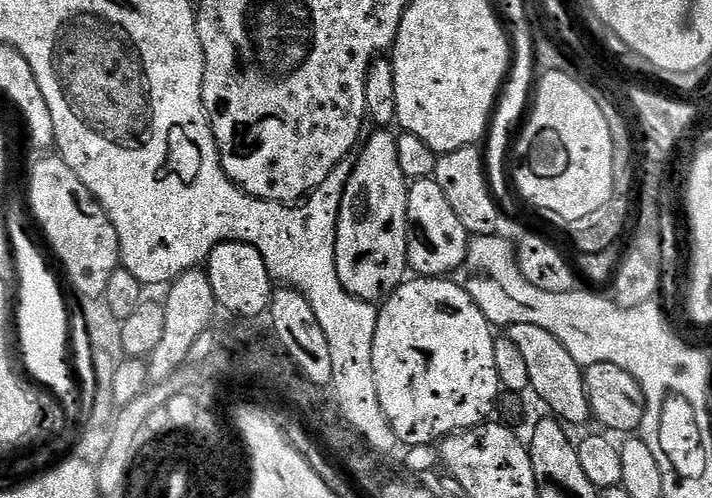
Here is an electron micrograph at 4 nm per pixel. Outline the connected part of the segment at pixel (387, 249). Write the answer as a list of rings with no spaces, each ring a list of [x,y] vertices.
[[[376,130],[368,141],[363,141],[362,147],[359,149],[360,157],[355,157],[352,165],[352,173],[346,182],[346,190],[342,194],[342,206],[338,214],[338,222],[336,223],[336,269],[338,270],[338,282],[342,282],[342,286],[354,298],[359,300],[367,300],[369,302],[380,302],[391,296],[395,288],[399,288],[409,275],[408,266],[408,186],[410,181],[402,174],[402,166],[398,163],[398,146],[396,145],[396,136],[388,130]]]

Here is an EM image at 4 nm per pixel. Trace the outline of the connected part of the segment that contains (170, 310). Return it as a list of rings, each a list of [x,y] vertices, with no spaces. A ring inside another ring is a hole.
[[[194,267],[173,280],[167,285],[166,292],[168,297],[163,297],[162,300],[166,314],[164,333],[158,341],[158,346],[146,357],[149,385],[163,384],[164,381],[177,375],[181,371],[180,367],[188,364],[188,355],[194,347],[194,341],[213,327],[212,315],[218,312],[214,291],[208,281],[208,273],[199,267]]]

